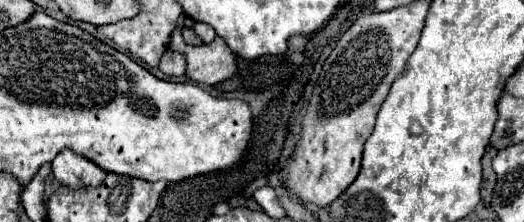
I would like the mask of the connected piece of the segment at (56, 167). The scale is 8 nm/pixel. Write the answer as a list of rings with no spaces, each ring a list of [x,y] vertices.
[[[61,150],[53,160],[53,174],[59,182],[69,188],[79,186],[97,186],[105,178],[105,170],[87,160],[85,156],[77,156],[73,150]]]

